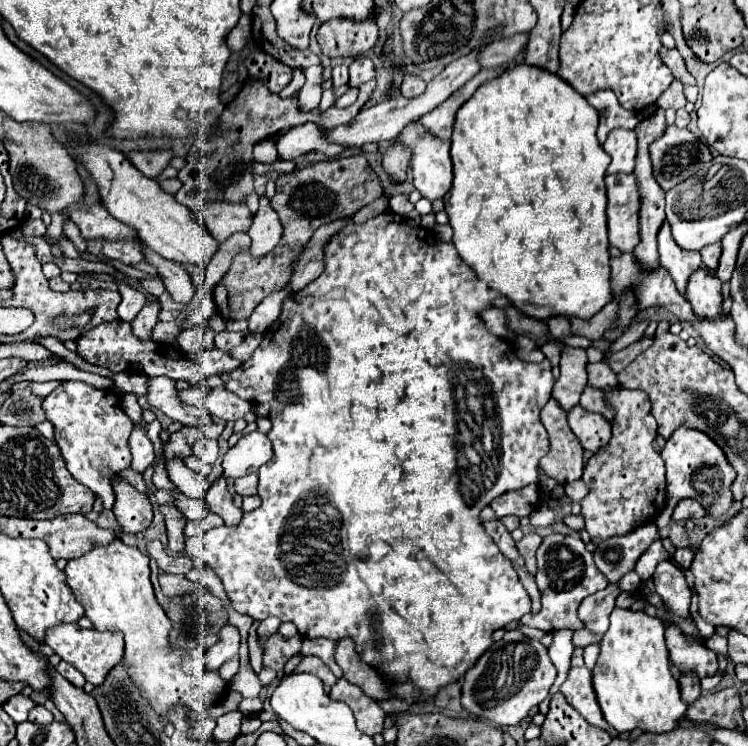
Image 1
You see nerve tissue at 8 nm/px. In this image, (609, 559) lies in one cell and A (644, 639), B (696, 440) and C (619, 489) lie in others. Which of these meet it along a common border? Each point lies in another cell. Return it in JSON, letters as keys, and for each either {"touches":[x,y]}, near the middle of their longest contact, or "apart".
{"A":"apart","B":{"touches":[657,526]},"C":{"touches":[625,534]}}

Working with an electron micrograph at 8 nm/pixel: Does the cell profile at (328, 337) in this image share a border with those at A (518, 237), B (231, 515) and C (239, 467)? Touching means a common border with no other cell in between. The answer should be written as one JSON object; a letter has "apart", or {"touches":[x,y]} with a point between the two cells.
{"A":{"touches":[473,270]},"B":{"touches":[236,523]},"C":{"touches":[272,452]}}

